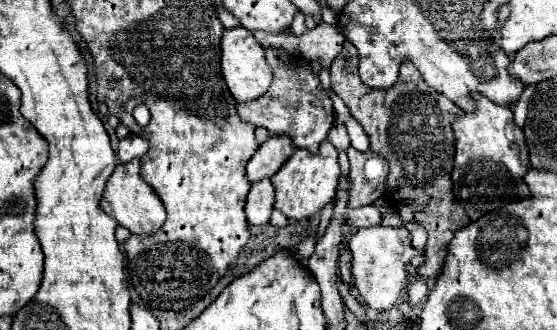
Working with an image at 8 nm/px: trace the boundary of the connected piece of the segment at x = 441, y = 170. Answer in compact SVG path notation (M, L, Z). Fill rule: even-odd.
M348 40L344 42L340 54L332 60L330 82L332 90L344 100L344 104L350 108L350 114L368 134L370 150L384 156L390 164L386 182L390 192L384 196L386 202L394 210L398 210L402 202L412 204L414 220L426 228L426 264L418 268L418 274L422 280L436 280L436 276L442 274L442 264L446 262L448 244L454 238L454 232L470 224L470 218L452 194L450 176L456 154L452 124L464 114L462 108L430 88L410 60L402 60L400 76L394 86L382 90L368 88L358 76L358 52ZM402 188L408 192L398 192Z

